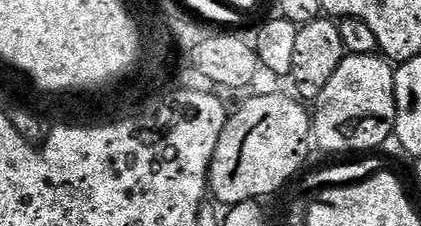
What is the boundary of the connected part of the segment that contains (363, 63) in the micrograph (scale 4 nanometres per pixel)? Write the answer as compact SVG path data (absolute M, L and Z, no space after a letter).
M347 55L326 88L316 99L313 111L315 147L328 154L360 156L384 145L395 135L397 120L395 69L379 55Z

